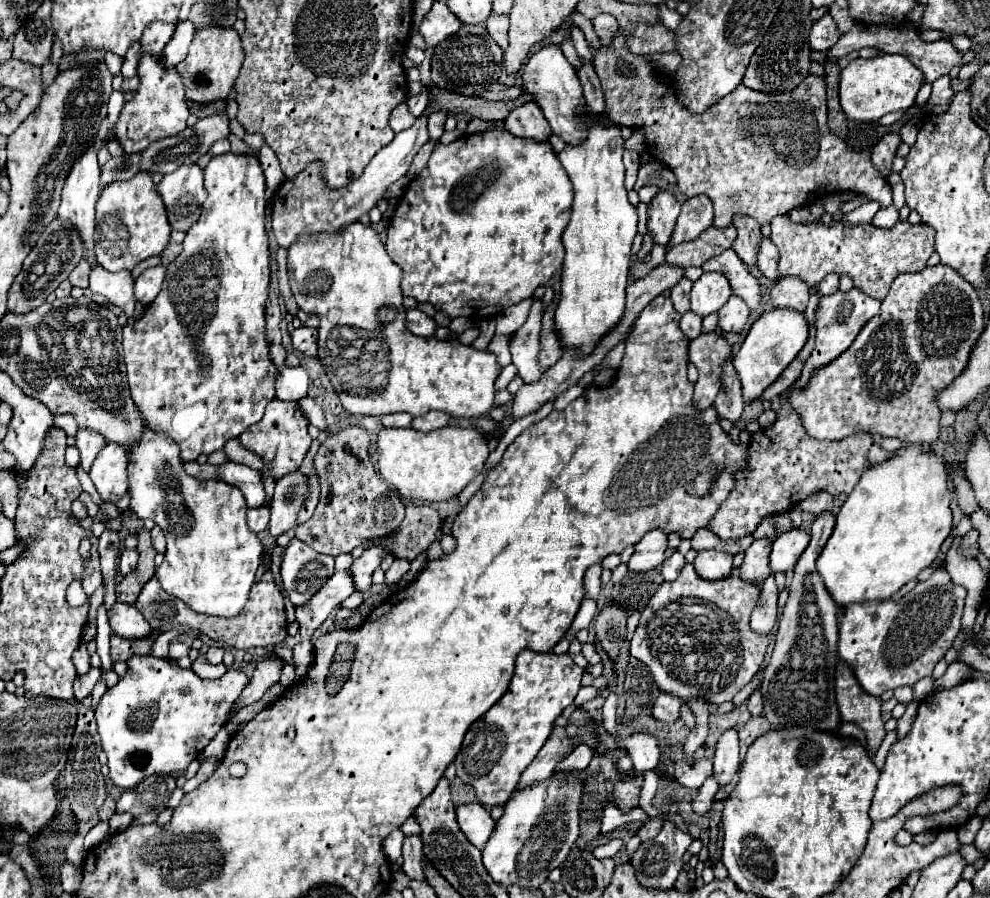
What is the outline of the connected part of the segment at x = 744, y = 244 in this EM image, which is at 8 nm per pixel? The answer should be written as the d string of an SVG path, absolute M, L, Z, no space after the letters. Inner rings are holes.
M735 216L733 226L737 228L737 238L733 242L733 250L747 266L753 266L757 262L757 256L755 256L757 244L761 242L761 230L759 230L761 226L757 224L757 220L753 220L749 216Z

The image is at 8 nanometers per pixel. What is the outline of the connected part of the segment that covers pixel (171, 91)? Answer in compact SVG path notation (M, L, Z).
M143 54L137 74L141 78L141 84L135 92L135 98L125 102L121 116L119 116L117 132L115 132L115 138L119 140L119 144L123 146L123 150L127 154L143 152L153 142L181 134L187 128L185 120L189 116L189 108L185 104L183 80L181 80L181 76L177 76L175 68L165 68L159 62L159 58L155 58L151 54Z

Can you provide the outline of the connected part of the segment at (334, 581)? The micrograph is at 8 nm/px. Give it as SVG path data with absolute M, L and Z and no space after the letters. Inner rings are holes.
M349 570L335 572L325 586L303 606L297 606L297 622L299 622L299 634L303 638L311 638L313 632L325 622L325 618L341 606L341 602L355 592L353 576Z

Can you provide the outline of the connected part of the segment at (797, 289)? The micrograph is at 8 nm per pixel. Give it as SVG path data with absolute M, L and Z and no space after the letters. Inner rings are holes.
M791 276L777 280L777 284L771 290L771 298L777 308L793 308L797 312L805 312L809 296L811 296L809 286L801 278Z

